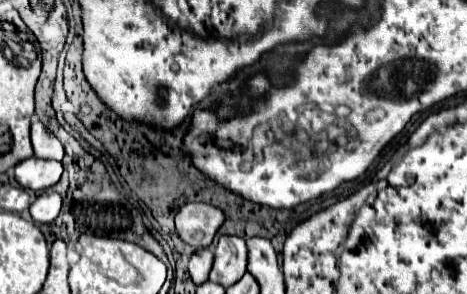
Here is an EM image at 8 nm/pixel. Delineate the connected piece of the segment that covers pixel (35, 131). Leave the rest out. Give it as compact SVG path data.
M34 121L32 123L32 147L34 147L34 155L40 159L54 159L54 161L62 161L64 157L64 147L58 143L58 139L46 129L46 125L42 121Z

